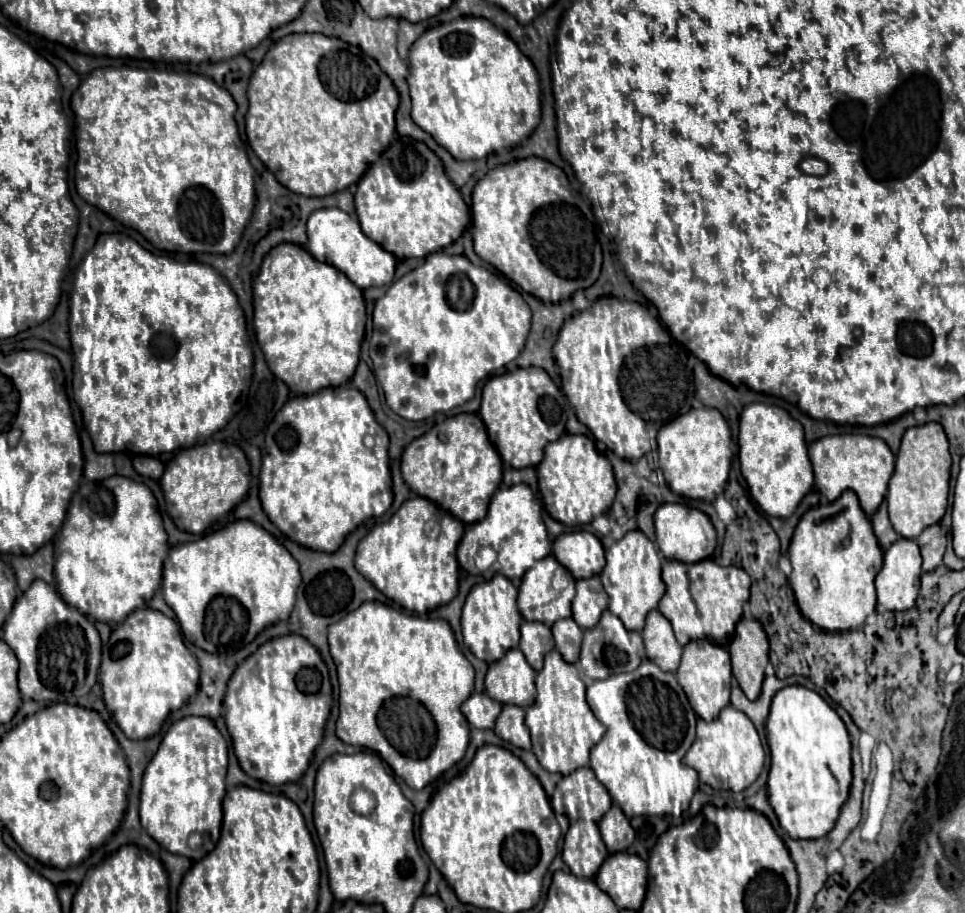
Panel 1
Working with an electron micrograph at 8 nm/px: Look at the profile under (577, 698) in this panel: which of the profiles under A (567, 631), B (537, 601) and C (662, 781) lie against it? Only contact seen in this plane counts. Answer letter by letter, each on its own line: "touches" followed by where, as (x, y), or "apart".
A: touches (563, 658)
B: apart
C: touches (598, 721)

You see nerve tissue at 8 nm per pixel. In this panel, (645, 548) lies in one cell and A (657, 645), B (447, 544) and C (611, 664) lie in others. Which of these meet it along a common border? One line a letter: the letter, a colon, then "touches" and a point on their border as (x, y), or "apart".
A: touches (645, 618)
B: apart
C: touches (622, 622)

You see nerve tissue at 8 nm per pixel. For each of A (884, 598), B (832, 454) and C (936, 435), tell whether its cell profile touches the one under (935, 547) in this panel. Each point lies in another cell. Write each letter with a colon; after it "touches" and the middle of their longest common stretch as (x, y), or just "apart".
A: touches (920, 555)
B: apart
C: touches (925, 527)

